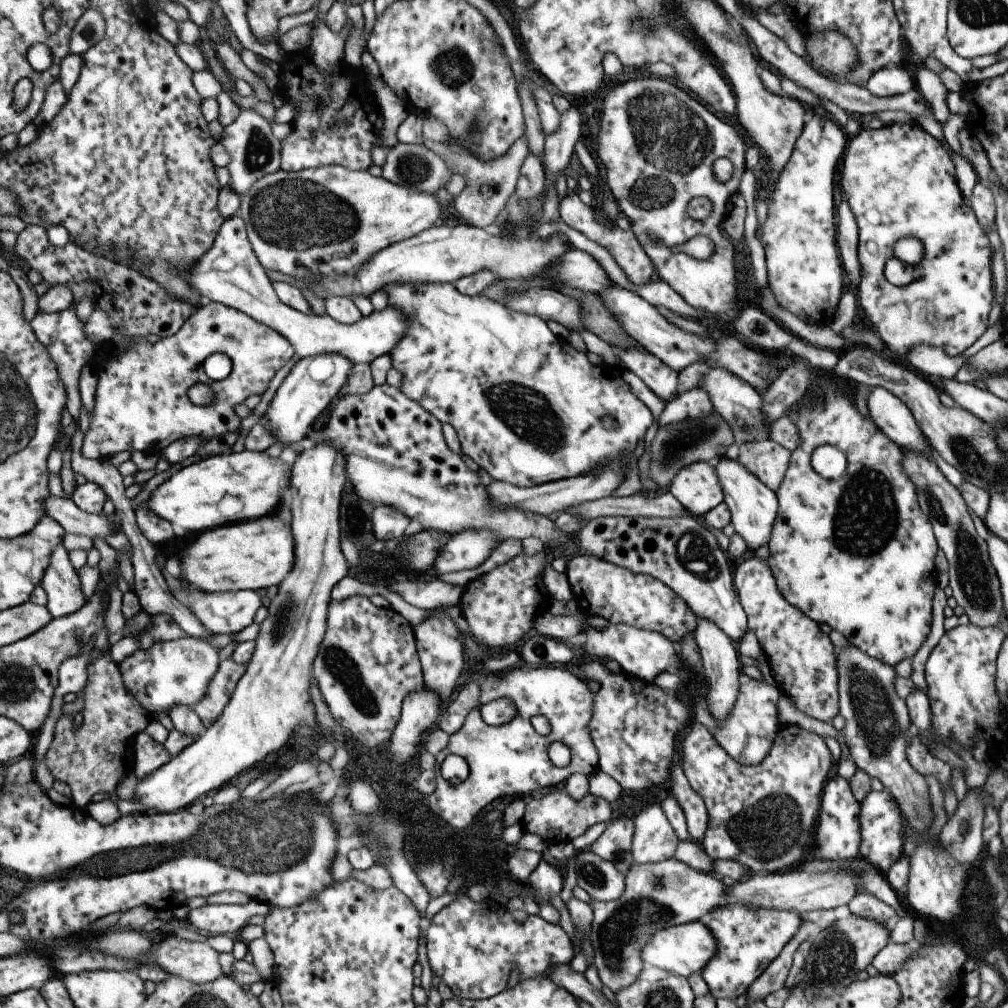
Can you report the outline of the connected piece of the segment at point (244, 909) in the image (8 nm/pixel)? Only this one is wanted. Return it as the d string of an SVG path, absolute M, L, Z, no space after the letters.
M251 899L245 905L208 904L192 909L187 915L187 921L199 931L211 934L226 934L237 937L247 920L257 916L266 916L273 907Z

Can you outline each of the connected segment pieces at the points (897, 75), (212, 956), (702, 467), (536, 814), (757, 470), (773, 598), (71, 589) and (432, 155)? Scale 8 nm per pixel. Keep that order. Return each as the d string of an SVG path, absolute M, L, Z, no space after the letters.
M903 67L882 68L875 71L863 85L873 96L892 97L915 88L915 83Z
M177 935L155 943L148 960L157 963L170 975L183 977L198 985L212 983L223 974L217 950L207 942L190 941Z
M697 461L681 468L668 484L668 492L698 519L722 501L722 490L711 462Z
M559 791L549 792L540 799L529 799L524 803L524 813L521 818L522 830L525 833L537 834L548 844L554 842L569 842L581 836L587 828L597 822L607 822L610 819L610 804L602 798L587 793L581 800L573 800L569 795Z
M767 438L741 443L736 461L774 492L787 470L789 457L790 451Z
M757 557L738 562L733 572L733 588L739 604L746 616L747 628L757 638L765 660L767 670L774 676L774 684L781 695L791 699L798 711L815 720L829 723L838 714L838 674L836 669L837 650L831 645L829 637L822 633L818 624L809 616L790 605L779 592L772 572L766 563L759 562Z
M64 544L53 551L52 563L41 585L46 588L47 606L55 619L72 615L88 603L80 574L71 564L69 550Z
M399 142L397 146L388 150L386 156L381 176L395 184L407 186L407 188L420 193L435 195L439 190L445 190L444 186L447 186L447 182L456 173L449 163L433 149L430 149L425 142L421 144Z

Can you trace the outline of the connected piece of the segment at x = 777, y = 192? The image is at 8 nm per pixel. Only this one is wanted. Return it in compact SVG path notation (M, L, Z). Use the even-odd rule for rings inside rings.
M817 110L813 112L811 118L804 123L801 134L797 137L792 148L792 153L789 155L789 160L784 163L784 167L780 170L779 174L776 174L777 180L774 182L773 191L770 192L771 195L767 201L767 218L761 228L762 236L760 243L764 250L767 282L775 300L779 302L779 306L783 306L783 308L789 310L791 314L795 314L799 320L814 324L815 326L829 326L829 324L831 324L831 320L833 320L833 312L835 312L837 302L839 302L839 298L841 298L842 295L841 288L844 287L844 274L842 272L840 256L838 255L838 250L835 246L836 227L833 225L833 210L835 210L835 202L833 202L833 176L835 176L835 164L839 162L839 158L842 158L842 154L844 153L846 137L849 136L845 136L839 126L835 125L831 119L827 117L825 118L825 116L822 116Z

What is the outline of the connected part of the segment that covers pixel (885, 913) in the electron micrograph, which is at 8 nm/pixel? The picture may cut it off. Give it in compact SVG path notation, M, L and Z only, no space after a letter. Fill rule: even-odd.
M855 894L846 905L851 915L874 920L880 925L890 927L897 919L895 911L890 906L871 895Z

